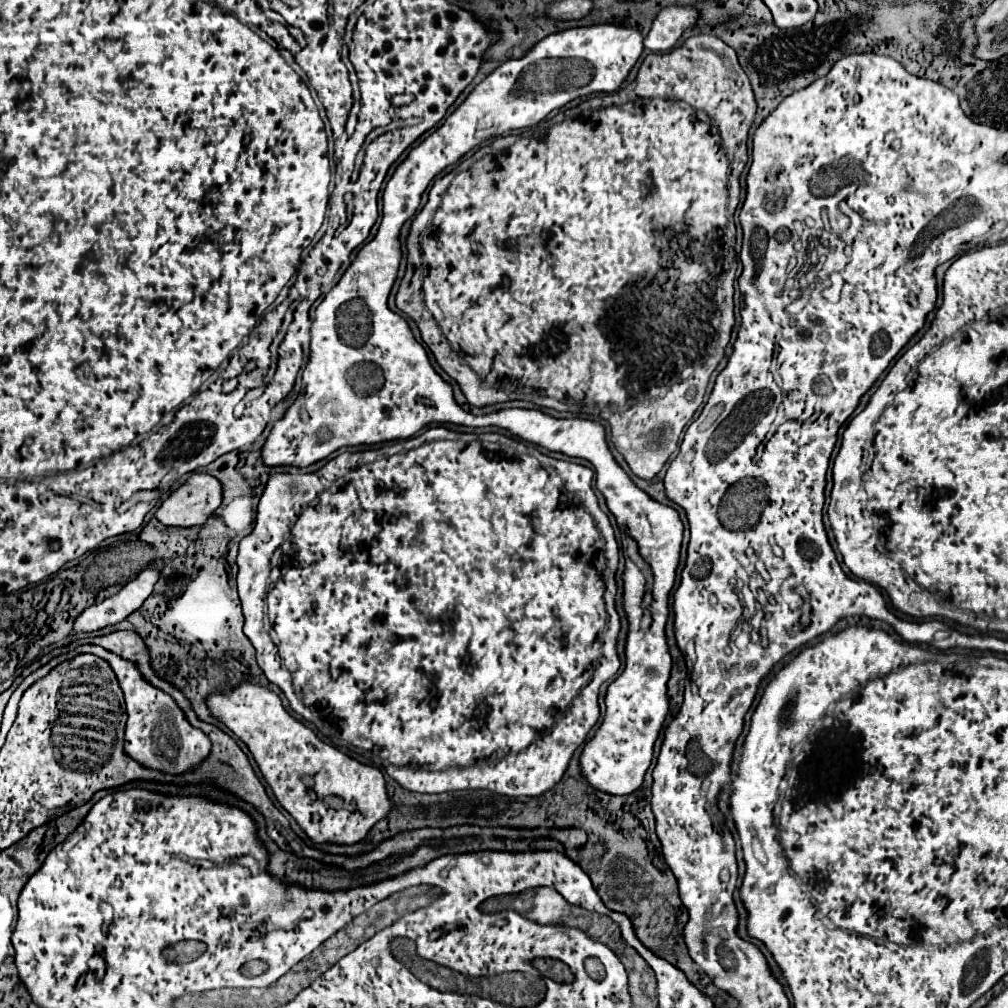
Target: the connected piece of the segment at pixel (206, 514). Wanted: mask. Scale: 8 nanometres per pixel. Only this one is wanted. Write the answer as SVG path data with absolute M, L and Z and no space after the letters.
M193 473L157 509L155 517L169 527L203 525L221 505L223 485L207 473Z

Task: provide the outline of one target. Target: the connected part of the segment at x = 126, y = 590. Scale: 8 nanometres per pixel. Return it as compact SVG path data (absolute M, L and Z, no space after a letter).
M155 569L141 571L131 583L127 583L117 595L105 599L99 605L93 605L81 613L81 617L75 621L73 633L81 631L97 631L105 625L115 625L123 621L127 615L137 611L143 601L151 595L153 585L157 583L159 573Z

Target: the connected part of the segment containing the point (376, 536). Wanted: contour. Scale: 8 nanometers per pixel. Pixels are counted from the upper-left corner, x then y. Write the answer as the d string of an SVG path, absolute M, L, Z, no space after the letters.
M441 425L427 427L427 441L429 443L421 443L421 447L409 447L409 451L405 451L405 439L403 439L403 441L395 441L395 443L389 443L389 445L379 447L379 449L367 449L367 451L355 451L355 453L349 453L349 451L339 453L335 459L329 459L319 471L309 471L309 473L297 473L297 471L273 473L269 477L267 485L265 485L265 491L263 491L261 499L259 499L255 527L239 543L237 589L239 589L239 599L243 603L243 617L245 617L243 631L249 637L249 641L253 643L253 647L257 649L257 663L259 663L259 667L263 669L267 679L283 691L283 695L287 697L287 701L289 701L289 705L291 705L291 709L295 713L299 713L305 721L313 723L337 747L343 747L343 741L347 745L353 745L357 749L357 753L361 753L365 759L369 759L371 765L383 767L387 771L387 775L393 777L403 789L417 791L417 793L445 793L445 791L459 791L459 789L487 789L487 791L509 795L509 797L537 797L537 795L543 795L545 791L553 789L563 779L573 753L585 743L587 733L591 731L591 727L599 719L599 689L601 689L601 685L605 681L609 681L621 667L619 653L617 653L621 617L619 617L619 613L615 609L615 595L617 595L615 573L617 573L619 565L620 546L615 538L608 516L599 509L597 497L595 497L595 493L591 489L593 471L589 467L583 467L583 465L571 463L571 461L563 461L563 459L553 459L553 457L548 457L540 451L538 451L537 459L531 453L527 453L529 445L525 445L523 441L519 441L515 437L507 437L507 435L497 435L497 433L473 435L473 433L455 431L453 439L449 439L449 437L451 437L449 429L445 429Z

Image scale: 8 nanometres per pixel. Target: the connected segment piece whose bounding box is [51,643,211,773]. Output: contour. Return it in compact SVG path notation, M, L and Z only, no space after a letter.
M85 643L79 645L75 651L69 651L65 655L53 657L51 663L57 665L65 659L71 659L77 653L95 653L101 655L103 659L109 659L111 669L115 671L123 693L125 693L125 703L127 703L127 727L125 727L125 751L129 757L133 757L135 761L139 761L145 767L151 769L161 769L165 773L183 773L191 767L195 767L199 761L203 761L209 755L211 749L211 741L209 737L203 735L201 729L193 727L185 713L181 711L181 707L175 703L175 699L161 691L159 687L153 687L139 671L139 665L135 661L123 659L119 655L115 655L113 651L103 649L101 645L93 645L93 643Z

